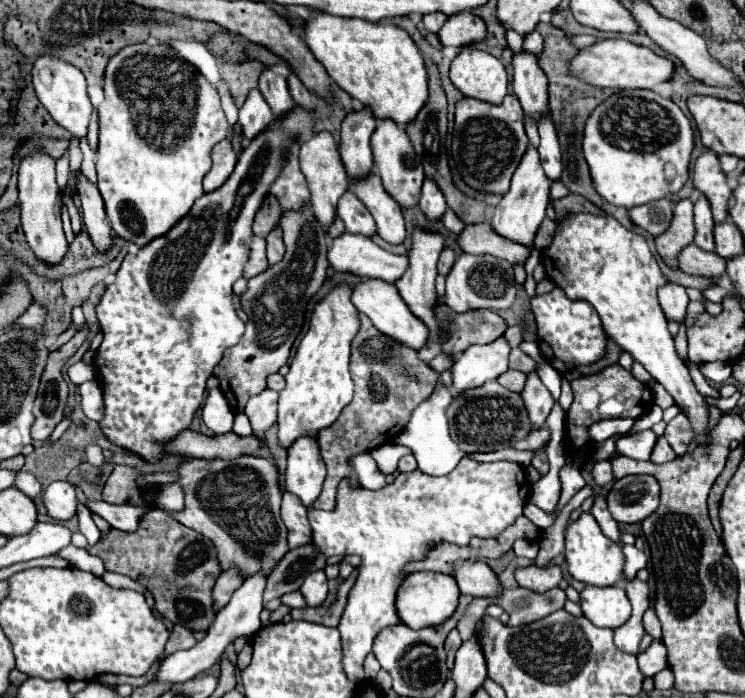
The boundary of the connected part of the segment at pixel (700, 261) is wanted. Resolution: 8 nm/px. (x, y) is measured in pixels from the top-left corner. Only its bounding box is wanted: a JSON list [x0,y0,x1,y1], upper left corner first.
[680,244,726,278]

